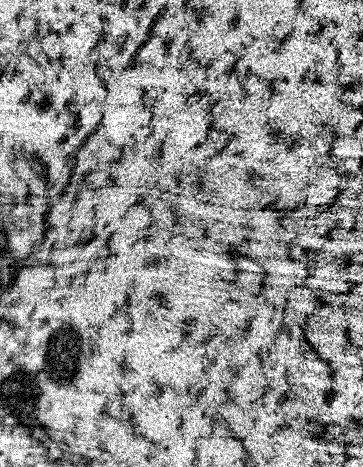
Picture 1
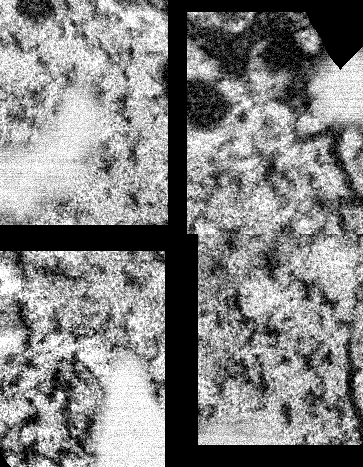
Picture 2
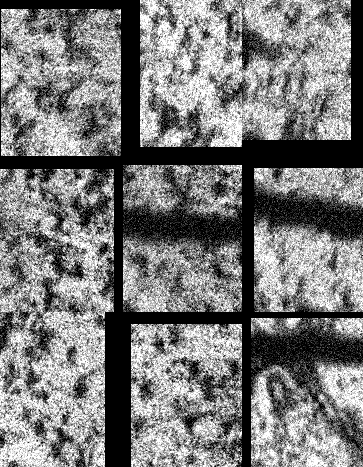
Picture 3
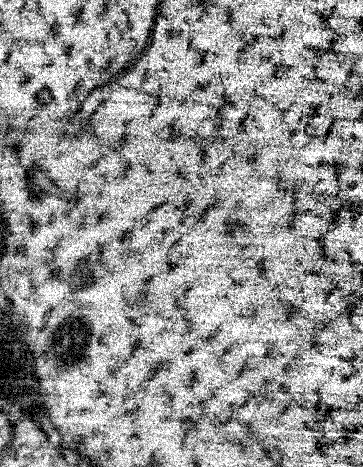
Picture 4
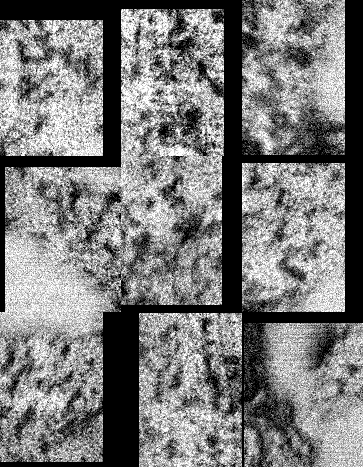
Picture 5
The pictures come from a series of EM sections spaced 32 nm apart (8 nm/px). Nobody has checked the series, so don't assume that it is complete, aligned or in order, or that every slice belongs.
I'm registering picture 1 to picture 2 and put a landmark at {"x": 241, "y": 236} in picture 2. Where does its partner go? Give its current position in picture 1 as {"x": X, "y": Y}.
{"x": 166, "y": 175}

